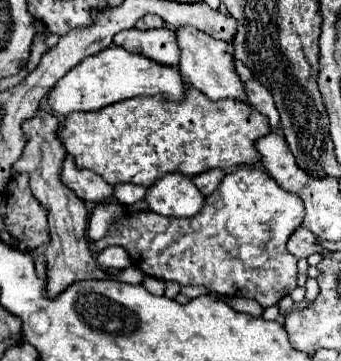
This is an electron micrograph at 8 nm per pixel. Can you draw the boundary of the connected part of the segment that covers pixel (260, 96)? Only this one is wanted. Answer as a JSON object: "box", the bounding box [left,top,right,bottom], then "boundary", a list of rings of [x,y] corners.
{"box":[245,80,279,130],"boundary":[[[249,80],[249,82],[245,82],[245,92],[247,92],[249,104],[267,118],[267,122],[273,130],[277,130],[279,128],[279,112],[273,104],[273,96],[269,94],[269,90],[265,90],[265,86],[261,86],[257,80]]]}

